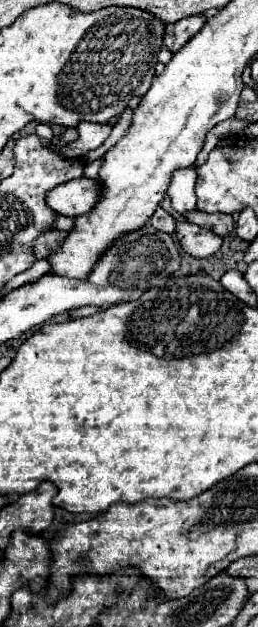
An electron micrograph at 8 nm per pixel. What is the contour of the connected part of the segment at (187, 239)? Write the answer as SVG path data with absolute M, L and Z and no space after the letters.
M188 221L178 223L176 231L178 231L180 245L192 257L204 259L204 257L214 255L222 247L222 237L218 237L216 233L212 233L208 229L202 229L194 223L188 223Z

